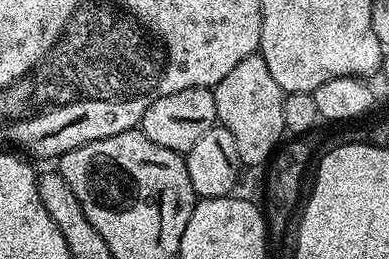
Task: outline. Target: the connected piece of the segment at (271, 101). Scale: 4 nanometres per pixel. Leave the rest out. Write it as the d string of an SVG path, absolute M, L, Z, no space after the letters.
M261 54L244 57L244 61L240 61L240 65L236 65L236 69L232 69L232 73L228 73L228 77L224 77L224 81L216 84L212 90L218 123L232 133L232 141L236 141L236 153L240 153L242 164L247 168L257 163L265 164L277 152L287 130L282 104L284 93L280 85L276 85L272 73L268 73L268 65Z

